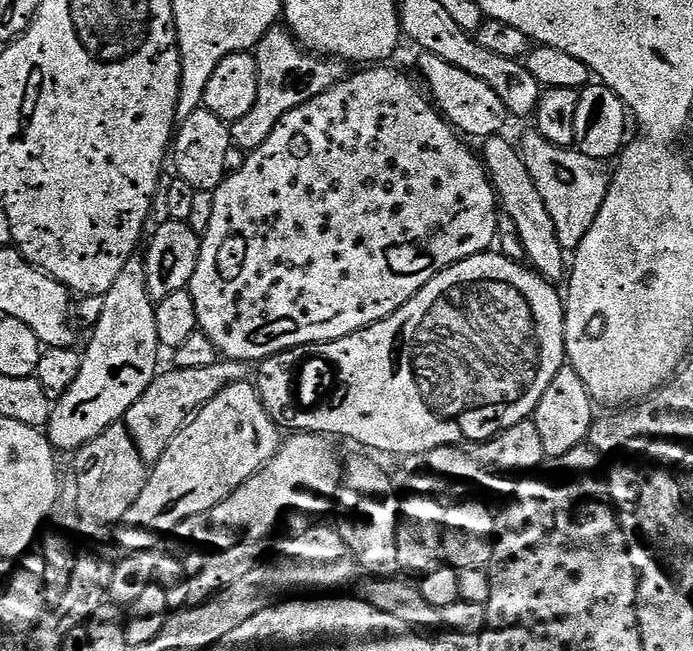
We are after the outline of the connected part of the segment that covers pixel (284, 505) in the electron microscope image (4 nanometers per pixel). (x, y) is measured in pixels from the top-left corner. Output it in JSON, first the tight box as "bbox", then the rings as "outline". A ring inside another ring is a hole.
{"bbox":[210,432,342,550],"outline":[[[296,432],[292,434],[292,437],[285,439],[283,443],[281,443],[280,448],[276,451],[274,456],[270,458],[270,462],[264,468],[259,468],[255,472],[255,474],[250,477],[250,479],[245,482],[242,486],[238,486],[238,490],[234,490],[234,494],[230,494],[226,497],[225,500],[221,502],[216,508],[213,508],[210,513],[210,544],[213,549],[219,550],[222,548],[229,548],[230,546],[234,546],[238,542],[242,542],[243,540],[264,540],[268,538],[268,535],[271,534],[272,531],[275,530],[276,527],[279,526],[280,523],[283,522],[287,516],[320,516],[324,511],[327,510],[328,504],[323,500],[323,496],[332,496],[335,497],[337,495],[338,489],[342,483],[342,459],[340,460],[340,456],[336,453],[336,448],[331,439],[327,436],[322,436],[318,432]]]}

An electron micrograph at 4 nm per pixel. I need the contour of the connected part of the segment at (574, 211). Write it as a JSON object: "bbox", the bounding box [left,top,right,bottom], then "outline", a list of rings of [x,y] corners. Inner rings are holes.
{"bbox":[519,134,610,250],"outline":[[[538,134],[531,135],[526,137],[521,143],[519,142],[519,152],[524,158],[526,168],[530,172],[530,177],[534,180],[534,185],[538,188],[538,193],[545,202],[546,210],[554,220],[554,227],[557,230],[557,236],[561,242],[561,246],[565,250],[571,250],[571,248],[576,247],[579,249],[585,243],[583,240],[587,238],[588,231],[595,224],[597,227],[598,221],[605,211],[603,208],[604,203],[608,200],[608,180],[610,184],[609,169],[607,172],[604,169],[607,167],[601,161],[595,160],[594,158],[586,158],[586,154],[576,151],[575,147],[559,148],[550,142],[546,142],[546,138],[542,138]]]}

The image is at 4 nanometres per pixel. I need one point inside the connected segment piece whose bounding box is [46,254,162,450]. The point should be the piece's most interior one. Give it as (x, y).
(124, 350)

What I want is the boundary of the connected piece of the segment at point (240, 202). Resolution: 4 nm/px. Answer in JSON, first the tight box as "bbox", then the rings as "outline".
{"bbox":[187,66,498,362],"outline":[[[368,66],[356,70],[353,76],[352,73],[345,75],[333,88],[326,90],[326,94],[318,94],[318,98],[310,98],[310,102],[290,110],[276,123],[274,130],[270,130],[262,146],[247,153],[245,160],[248,161],[237,172],[229,171],[212,193],[214,214],[210,217],[210,226],[202,233],[198,266],[187,291],[194,298],[199,331],[214,342],[221,357],[259,362],[292,348],[346,338],[371,324],[382,322],[406,306],[406,302],[410,302],[410,298],[414,298],[414,294],[418,294],[418,290],[422,290],[422,286],[444,268],[479,252],[487,252],[497,243],[498,201],[481,157],[463,144],[465,141],[433,107],[427,95],[424,97],[402,73],[388,67],[392,66]]]}

